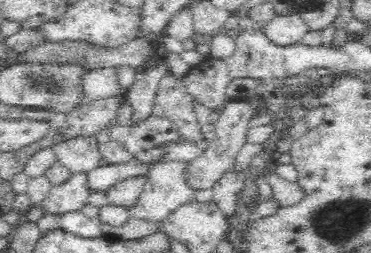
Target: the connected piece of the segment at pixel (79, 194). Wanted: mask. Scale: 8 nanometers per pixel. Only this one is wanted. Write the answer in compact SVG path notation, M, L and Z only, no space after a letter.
M73 174L65 183L52 186L49 193L35 206L41 206L45 214L62 216L81 210L87 204L91 192L87 187L86 174Z

